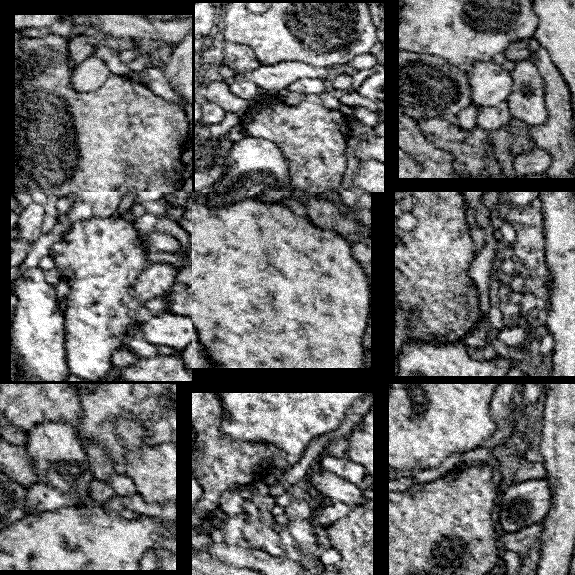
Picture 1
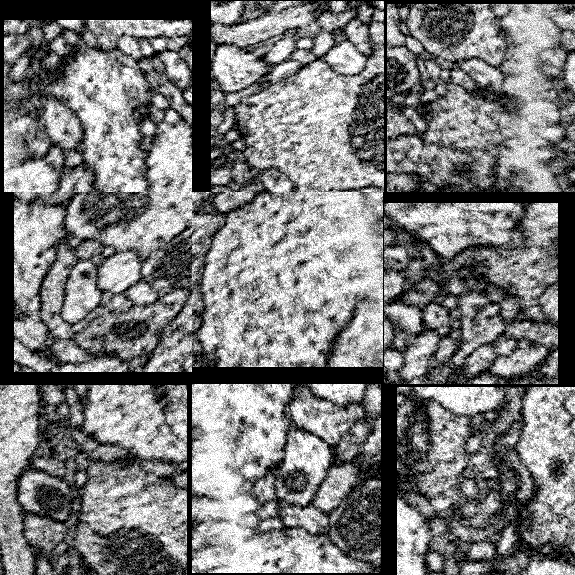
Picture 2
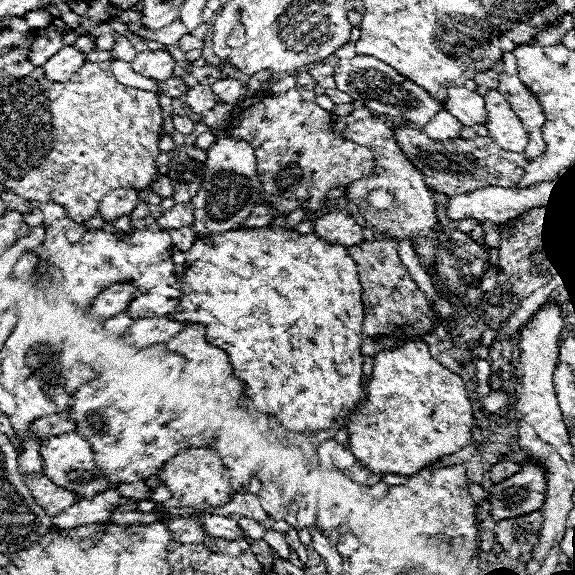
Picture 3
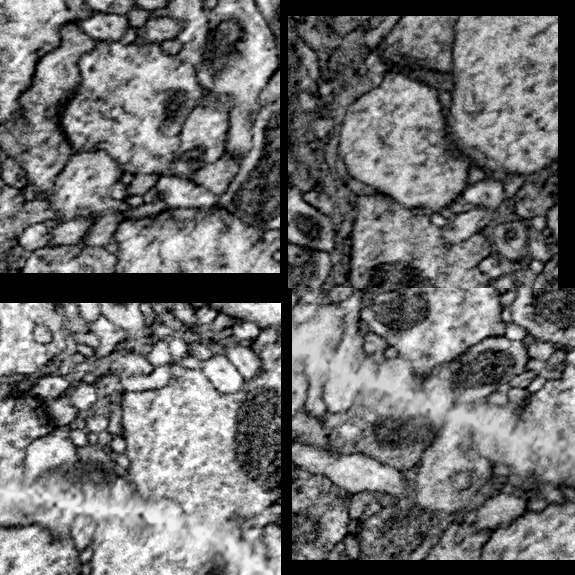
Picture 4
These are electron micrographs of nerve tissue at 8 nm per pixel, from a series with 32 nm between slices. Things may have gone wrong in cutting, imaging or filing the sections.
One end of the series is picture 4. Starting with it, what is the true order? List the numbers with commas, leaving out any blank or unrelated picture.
4, 3, 2, 1

